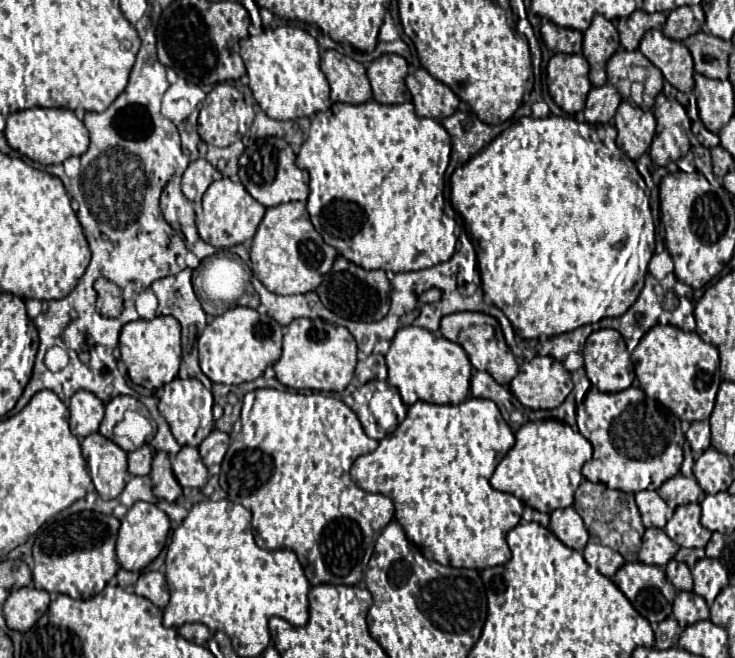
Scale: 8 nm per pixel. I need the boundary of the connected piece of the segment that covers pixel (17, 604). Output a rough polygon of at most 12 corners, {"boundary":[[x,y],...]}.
{"boundary":[[35,586],[11,592],[7,626],[29,630],[47,612],[49,594]]}

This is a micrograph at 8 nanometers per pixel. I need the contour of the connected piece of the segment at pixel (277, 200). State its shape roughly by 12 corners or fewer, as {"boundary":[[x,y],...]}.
{"boundary":[[281,138],[239,158],[241,184],[267,208],[307,202],[309,174]]}

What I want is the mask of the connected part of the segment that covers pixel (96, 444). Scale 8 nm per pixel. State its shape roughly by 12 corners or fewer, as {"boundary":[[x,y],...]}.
{"boundary":[[99,432],[81,450],[97,494],[127,484],[127,452]]}

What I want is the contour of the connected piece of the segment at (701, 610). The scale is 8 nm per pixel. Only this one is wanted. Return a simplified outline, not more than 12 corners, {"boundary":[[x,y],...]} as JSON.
{"boundary":[[681,592],[673,616],[681,628],[707,620],[709,608],[695,592]]}

